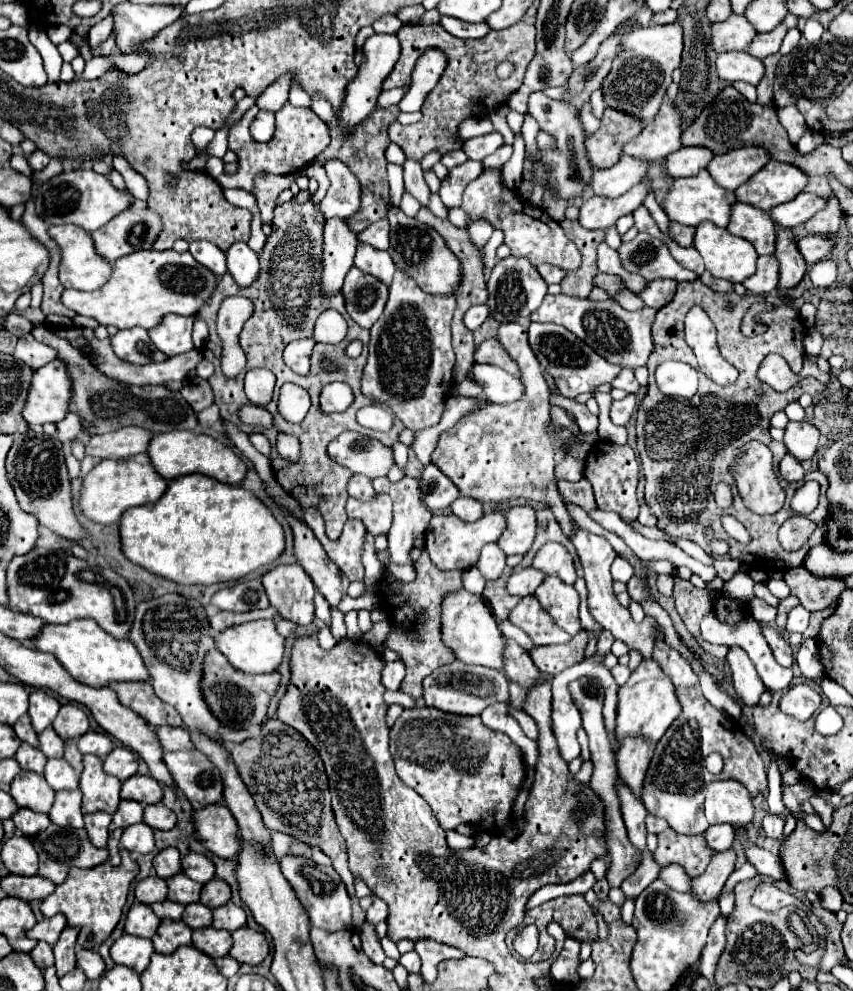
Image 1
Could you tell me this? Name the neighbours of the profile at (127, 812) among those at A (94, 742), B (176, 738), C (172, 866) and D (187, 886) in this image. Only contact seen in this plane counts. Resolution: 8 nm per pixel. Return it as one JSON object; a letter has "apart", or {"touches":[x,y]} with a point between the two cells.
{"A":"apart","B":"apart","C":"apart","D":"apart"}

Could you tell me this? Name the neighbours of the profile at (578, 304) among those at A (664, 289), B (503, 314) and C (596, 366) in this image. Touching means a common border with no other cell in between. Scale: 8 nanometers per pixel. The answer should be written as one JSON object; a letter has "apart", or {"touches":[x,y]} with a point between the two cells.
{"A":{"touches":[651,307]},"B":{"touches":[536,308]},"C":{"touches":[579,338]}}

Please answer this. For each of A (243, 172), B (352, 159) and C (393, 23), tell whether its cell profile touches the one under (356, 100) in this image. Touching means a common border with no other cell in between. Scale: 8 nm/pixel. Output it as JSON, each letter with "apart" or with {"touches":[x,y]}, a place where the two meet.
{"A":{"touches":[319,118]},"B":{"touches":[356,127]},"C":{"touches":[385,33]}}

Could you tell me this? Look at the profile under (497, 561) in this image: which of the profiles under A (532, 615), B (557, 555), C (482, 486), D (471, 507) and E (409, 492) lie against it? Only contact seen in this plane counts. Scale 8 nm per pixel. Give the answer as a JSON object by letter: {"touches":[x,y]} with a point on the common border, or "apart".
{"A":"apart","B":"apart","C":"apart","D":"apart","E":"apart"}

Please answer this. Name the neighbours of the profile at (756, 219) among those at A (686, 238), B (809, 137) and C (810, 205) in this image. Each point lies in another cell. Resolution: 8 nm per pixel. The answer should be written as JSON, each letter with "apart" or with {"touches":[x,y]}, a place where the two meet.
{"A":"apart","B":"apart","C":{"touches":[771,218]}}

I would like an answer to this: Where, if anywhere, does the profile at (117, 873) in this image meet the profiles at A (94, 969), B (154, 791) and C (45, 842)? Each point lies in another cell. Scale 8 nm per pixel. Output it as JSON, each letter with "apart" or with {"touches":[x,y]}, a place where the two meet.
{"A":{"touches":[88,948]},"B":"apart","C":{"touches":[80,867]}}

